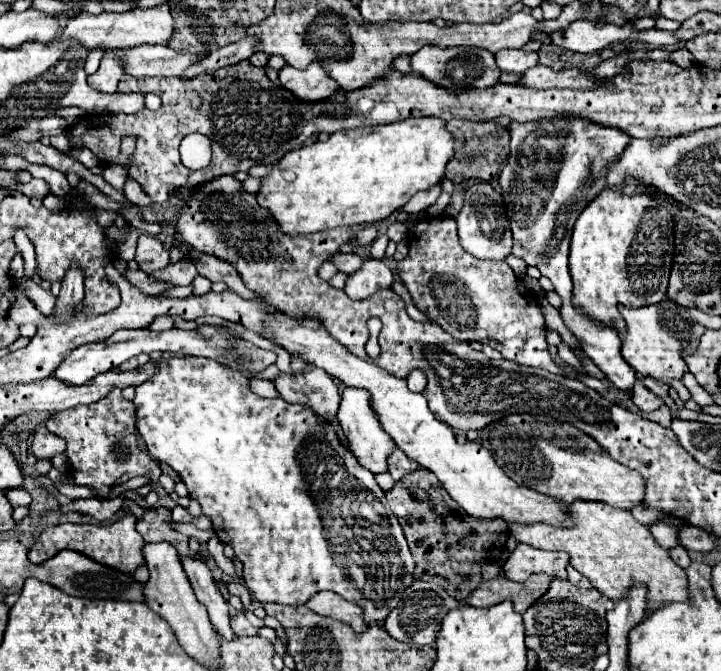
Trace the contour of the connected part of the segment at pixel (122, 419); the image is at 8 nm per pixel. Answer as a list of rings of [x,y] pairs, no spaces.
[[[114,389],[112,393],[108,393],[108,397],[104,397],[98,403],[92,405],[76,405],[72,409],[66,409],[62,413],[50,415],[46,421],[46,429],[50,433],[58,433],[58,437],[62,437],[66,441],[66,457],[68,457],[68,475],[72,477],[74,485],[82,485],[82,487],[92,487],[98,499],[108,499],[108,495],[112,493],[112,489],[116,485],[126,483],[132,477],[160,477],[160,467],[158,463],[146,455],[144,449],[140,449],[138,441],[136,441],[136,409],[132,405],[132,401],[126,401],[120,393],[120,389]]]

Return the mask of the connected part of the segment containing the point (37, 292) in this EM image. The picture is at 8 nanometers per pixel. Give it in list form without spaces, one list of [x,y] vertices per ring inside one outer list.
[[[28,281],[28,283],[26,283],[26,293],[28,293],[28,297],[34,301],[34,305],[38,307],[40,313],[52,315],[54,305],[56,305],[56,297],[54,297],[54,295],[50,295],[50,293],[44,291],[42,287],[38,287],[34,281]]]

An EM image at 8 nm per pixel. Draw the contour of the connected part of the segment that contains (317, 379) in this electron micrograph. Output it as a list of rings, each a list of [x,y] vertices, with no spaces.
[[[312,369],[304,375],[280,375],[274,379],[280,397],[288,403],[308,405],[318,417],[332,423],[336,421],[340,391],[332,377],[322,369]]]

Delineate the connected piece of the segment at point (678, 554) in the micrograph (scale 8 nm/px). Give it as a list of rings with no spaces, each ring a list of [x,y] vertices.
[[[674,547],[670,549],[670,557],[676,565],[680,565],[682,569],[686,569],[690,565],[690,557],[688,557],[688,551],[684,547]]]

